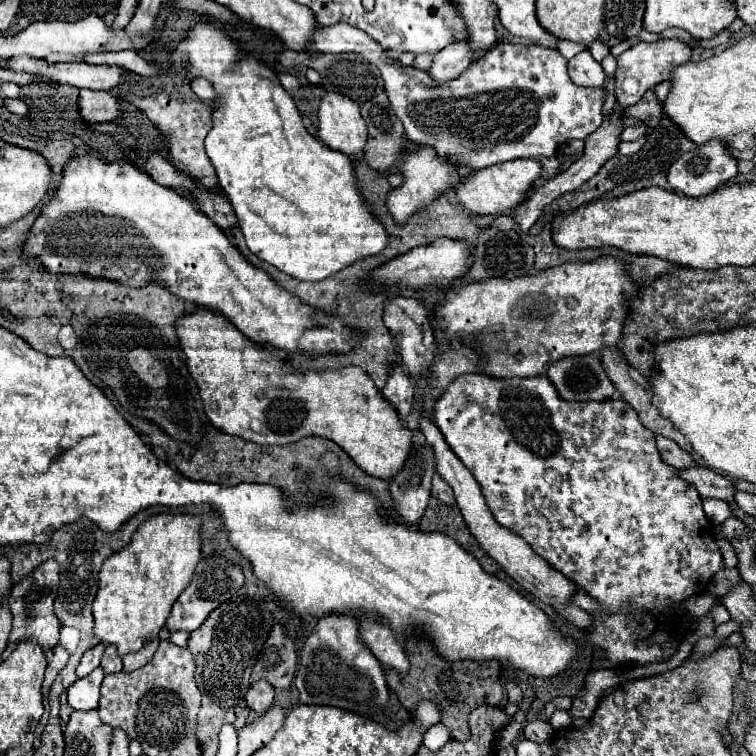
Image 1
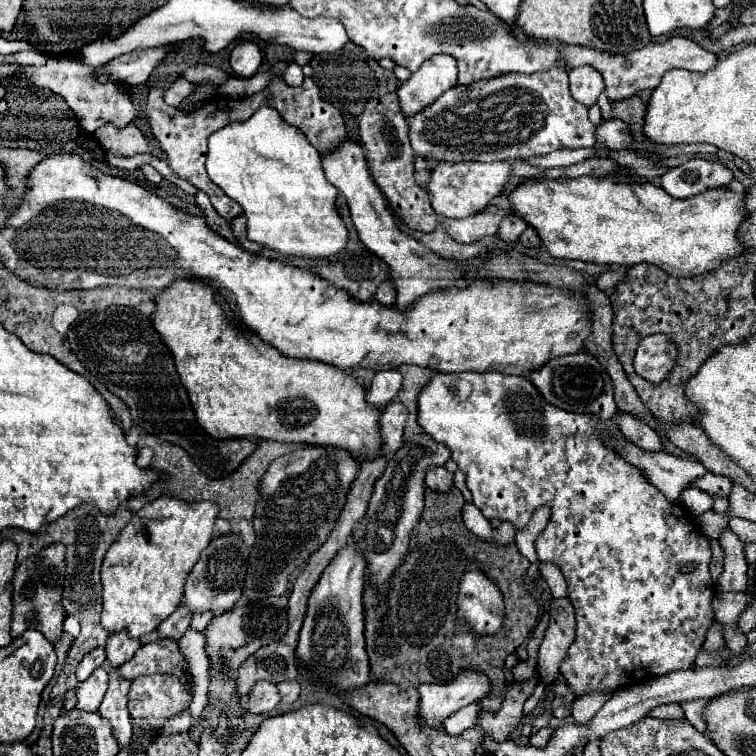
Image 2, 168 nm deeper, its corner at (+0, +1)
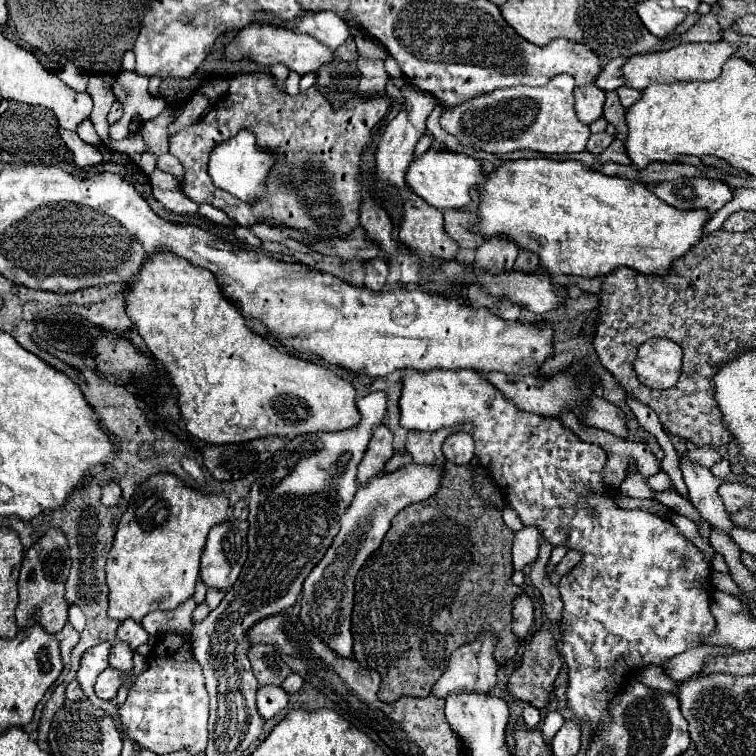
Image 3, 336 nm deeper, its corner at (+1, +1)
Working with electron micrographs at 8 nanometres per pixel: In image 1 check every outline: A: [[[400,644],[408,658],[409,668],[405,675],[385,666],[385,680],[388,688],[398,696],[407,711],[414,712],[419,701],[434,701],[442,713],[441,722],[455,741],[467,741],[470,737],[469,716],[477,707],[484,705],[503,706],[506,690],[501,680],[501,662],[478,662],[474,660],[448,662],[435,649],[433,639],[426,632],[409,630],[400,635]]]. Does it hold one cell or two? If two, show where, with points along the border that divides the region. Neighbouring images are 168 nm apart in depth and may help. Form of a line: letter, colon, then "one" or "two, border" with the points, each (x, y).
A: one

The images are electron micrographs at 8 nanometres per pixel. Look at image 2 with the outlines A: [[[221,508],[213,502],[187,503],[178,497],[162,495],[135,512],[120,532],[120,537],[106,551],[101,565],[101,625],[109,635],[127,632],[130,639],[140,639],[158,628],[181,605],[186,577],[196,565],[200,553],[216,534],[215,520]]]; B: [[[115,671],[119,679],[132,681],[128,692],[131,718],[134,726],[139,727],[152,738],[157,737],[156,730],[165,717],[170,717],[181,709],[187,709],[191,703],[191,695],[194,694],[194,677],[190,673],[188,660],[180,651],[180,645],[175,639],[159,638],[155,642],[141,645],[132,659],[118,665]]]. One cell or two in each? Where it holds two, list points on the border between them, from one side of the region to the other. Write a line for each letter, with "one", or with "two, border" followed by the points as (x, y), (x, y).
A: one
B: two, border (132, 681), (141, 675), (169, 674), (173, 675), (190, 695)

